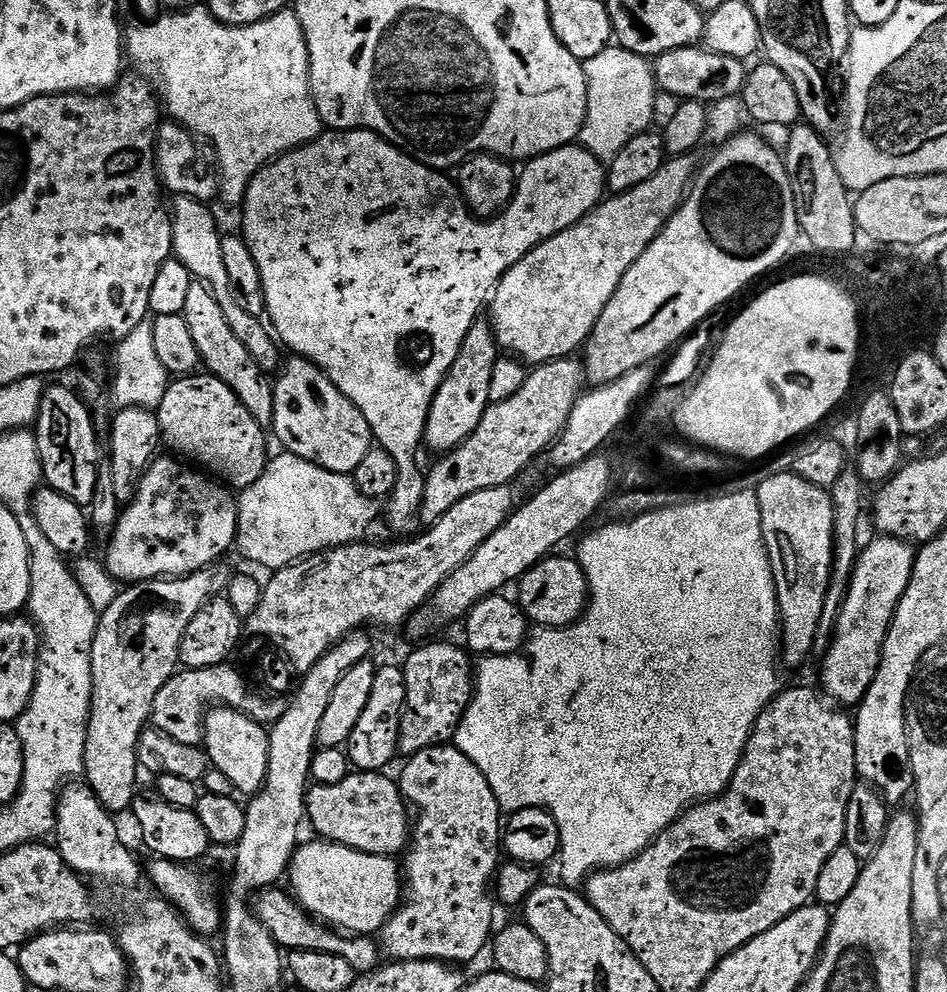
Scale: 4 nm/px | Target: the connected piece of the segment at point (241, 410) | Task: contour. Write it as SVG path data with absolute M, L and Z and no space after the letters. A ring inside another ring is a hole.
M211 374L200 375L182 376L169 383L158 409L160 435L177 457L187 458L207 470L229 489L243 490L256 482L268 465L270 452L264 437L265 425L259 424L254 414L242 406L226 382Z

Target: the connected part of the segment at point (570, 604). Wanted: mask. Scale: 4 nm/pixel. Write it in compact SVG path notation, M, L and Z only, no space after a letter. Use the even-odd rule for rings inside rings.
M553 554L539 560L518 581L518 603L525 617L542 628L567 628L584 615L588 607L590 582L582 570L579 559Z

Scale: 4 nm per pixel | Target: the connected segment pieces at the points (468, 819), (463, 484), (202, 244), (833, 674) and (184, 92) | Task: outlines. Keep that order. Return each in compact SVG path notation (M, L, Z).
M451 743L424 748L418 754L407 757L403 763L404 769L398 775L400 794L413 809L420 808L420 817L417 820L415 817L411 825L407 851L402 856L403 903L380 927L378 948L392 962L443 960L465 966L483 948L485 951L489 947L494 932L494 896L490 889L502 860L500 803L494 798L494 790L490 790L490 782L482 770L478 770L478 766L474 766L474 762L470 762L470 758Z
M565 358L563 360L552 360L549 364L541 364L533 367L527 373L524 384L513 397L497 404L489 403L488 409L484 412L482 422L468 438L466 438L453 452L443 453L440 460L432 469L427 469L424 478L424 504L420 508L419 523L424 526L431 526L438 522L450 510L450 506L462 502L462 498L469 494L478 494L478 490L490 490L503 484L511 485L512 479L531 462L535 456L540 456L549 451L556 439L560 437L560 431L566 426L570 418L570 412L574 410L576 401L582 395L582 387L586 377L582 371L582 364L579 359Z
M189 196L175 197L174 203L176 205L171 205L170 215L172 218L172 250L175 259L180 260L182 266L186 266L189 277L193 281L205 284L212 291L218 306L222 306L222 315L226 317L230 330L234 330L236 337L242 341L242 346L250 350L250 358L258 362L258 366L265 374L275 373L282 364L281 345L274 339L273 333L269 331L261 317L242 310L242 306L238 306L237 300L232 297L230 281L222 259L222 229L216 225L216 216L208 209L211 207L205 201L195 200Z
M885 535L876 539L880 540L872 540L869 544L867 541L860 549L844 605L840 608L836 635L832 638L828 653L822 657L823 691L833 701L844 706L859 705L866 690L870 690L870 682L874 682L882 646L888 637L888 627L892 624L892 615L896 612L902 594L906 594L906 586L916 561L916 552L909 541Z
M207 7L190 8L187 10L172 10L167 14L161 14L149 19L147 22L140 22L144 24L134 25L129 32L127 29L126 56L129 61L133 60L141 68L137 68L141 73L147 74L149 77L160 75L161 89L159 88L159 91L162 93L162 104L166 109L167 115L169 112L172 115L169 117L175 123L191 130L197 137L203 138L211 145L214 149L214 163L218 169L218 179L220 182L219 199L221 201L224 199L228 204L240 206L244 203L244 195L250 186L250 182L265 166L277 160L285 152L292 151L293 148L301 148L304 144L312 143L317 136L321 135L322 121L312 97L312 83L308 77L310 74L310 62L308 61L308 47L306 46L304 31L302 30L302 22L298 22L295 11L285 10L275 12L273 16L268 16L266 19L259 20L253 24L221 24L219 20L215 20L211 16Z

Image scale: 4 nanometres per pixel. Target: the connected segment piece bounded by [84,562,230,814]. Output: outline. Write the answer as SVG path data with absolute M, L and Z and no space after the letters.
M217 562L198 570L189 576L177 576L163 580L145 580L143 584L125 587L121 596L116 596L108 604L108 609L99 613L92 639L92 709L88 719L86 734L86 754L84 755L84 776L86 782L100 797L105 808L113 814L127 813L132 806L138 785L136 785L136 746L140 733L152 719L154 698L171 676L176 675L180 664L180 643L190 618L206 602L221 595L227 589L230 579L227 563Z

